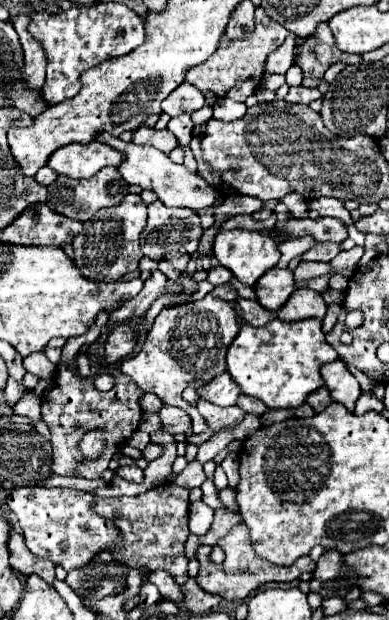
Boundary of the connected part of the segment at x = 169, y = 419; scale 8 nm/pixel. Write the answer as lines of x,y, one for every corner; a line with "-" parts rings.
164,406
160,410
160,418
162,418
164,428
170,434
180,434
180,432
190,432
192,430
192,420
190,420
190,416
182,408

